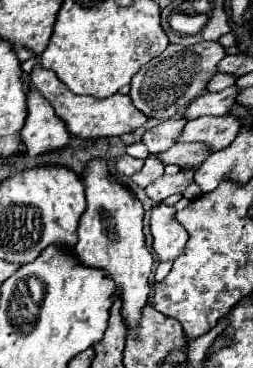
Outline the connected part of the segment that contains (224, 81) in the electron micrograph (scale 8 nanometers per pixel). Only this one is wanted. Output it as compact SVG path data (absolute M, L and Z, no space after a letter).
M215 74L209 82L207 82L207 92L219 92L223 88L229 88L235 84L237 78L231 78L231 74Z

